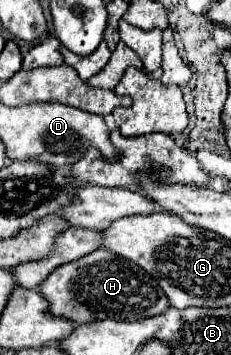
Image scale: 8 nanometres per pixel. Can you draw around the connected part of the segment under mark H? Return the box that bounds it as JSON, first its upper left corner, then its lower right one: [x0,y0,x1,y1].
[39,248,169,324]

